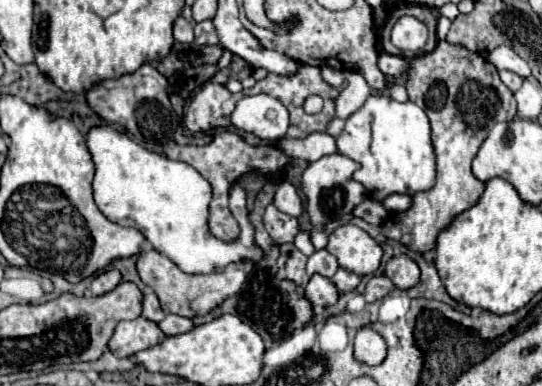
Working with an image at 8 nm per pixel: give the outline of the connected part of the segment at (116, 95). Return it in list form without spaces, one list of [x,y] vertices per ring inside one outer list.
[[[146,63],[130,75],[102,81],[96,89],[86,93],[86,99],[88,99],[90,109],[98,113],[106,123],[124,127],[138,145],[156,151],[158,147],[162,147],[166,141],[174,137],[174,131],[180,125],[178,115],[174,113],[170,105],[166,87],[168,87],[166,77],[162,77],[152,65]]]

